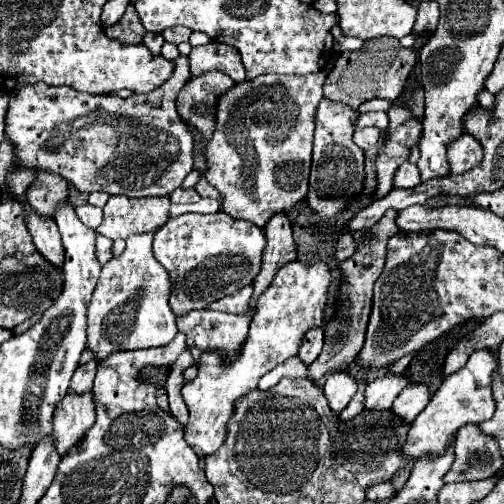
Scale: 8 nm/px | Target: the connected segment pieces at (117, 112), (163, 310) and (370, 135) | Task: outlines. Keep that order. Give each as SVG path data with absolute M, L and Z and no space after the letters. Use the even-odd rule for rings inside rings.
M178 55L174 59L172 77L164 81L164 85L156 87L152 93L130 95L126 99L118 95L90 95L44 83L16 87L10 93L10 107L6 113L6 137L16 149L14 155L20 169L8 179L10 191L22 197L38 169L60 173L84 193L104 191L108 195L150 197L170 195L180 185L192 188L201 177L198 170L192 170L192 137L198 137L198 131L182 123L176 111L176 97L188 79L188 57ZM104 113L114 117L112 125L104 123Z
M148 235L144 237L128 237L126 249L122 255L112 257L100 273L98 285L94 289L92 301L88 305L88 347L94 351L94 359L102 361L108 357L108 353L114 351L128 351L128 349L148 349L148 347L162 347L168 345L176 329L176 317L172 315L172 309L168 305L172 293L172 281L170 275L164 273L164 267L154 259L152 249L148 245Z
M368 127L368 129L362 129L362 131L354 133L354 143L364 151L372 149L378 143L378 139L380 139L380 129L378 127Z

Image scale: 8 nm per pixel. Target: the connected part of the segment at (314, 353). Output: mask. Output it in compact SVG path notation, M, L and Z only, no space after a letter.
M310 329L308 337L304 337L304 343L298 351L298 357L308 365L320 355L322 345L324 345L324 329Z

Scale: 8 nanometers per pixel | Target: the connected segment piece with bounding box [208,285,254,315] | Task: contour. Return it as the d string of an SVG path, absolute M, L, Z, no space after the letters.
M246 285L244 289L220 299L220 301L214 301L212 305L208 305L208 309L212 311L222 311L222 313L234 313L234 315L242 315L242 313L248 313L250 309L250 299L252 299L252 291L254 287L252 285Z

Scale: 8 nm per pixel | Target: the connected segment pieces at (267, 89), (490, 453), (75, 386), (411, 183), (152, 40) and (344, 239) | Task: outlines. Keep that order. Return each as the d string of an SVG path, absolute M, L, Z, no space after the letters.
M326 73L308 75L260 75L252 81L236 83L216 101L216 129L206 143L206 181L224 195L224 211L234 219L250 221L258 227L278 211L288 211L308 193L308 173L312 161L312 137L316 129L316 107L322 101Z
M464 425L464 429L458 431L454 453L454 463L450 471L444 475L446 483L488 479L502 465L496 441L480 433L478 425Z
M88 361L84 365L80 365L72 377L72 383L70 383L70 391L74 393L84 393L88 389L92 389L92 381L94 381L94 375L96 375L96 361Z
M406 161L404 165L400 165L396 177L394 177L394 187L398 189L412 189L418 187L422 183L420 179L420 171L416 165L412 165L410 161Z
M146 33L142 43L150 49L150 53L152 53L152 55L160 57L160 49L162 49L162 45L164 45L164 37L162 37L160 33Z
M342 233L342 235L338 237L338 243L336 243L334 259L344 261L344 259L348 259L348 257L352 257L352 255L354 255L354 249L356 249L356 243L354 243L352 233Z

